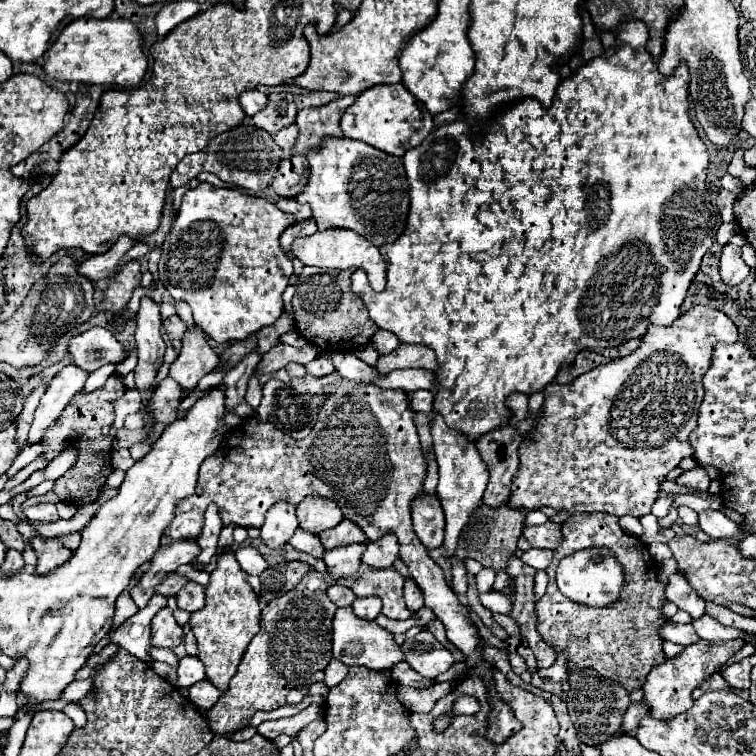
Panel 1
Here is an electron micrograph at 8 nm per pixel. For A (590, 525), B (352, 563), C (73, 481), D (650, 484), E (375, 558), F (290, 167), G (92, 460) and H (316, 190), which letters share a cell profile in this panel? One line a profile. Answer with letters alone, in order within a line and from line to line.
A
B
C G
D
E
F
H

